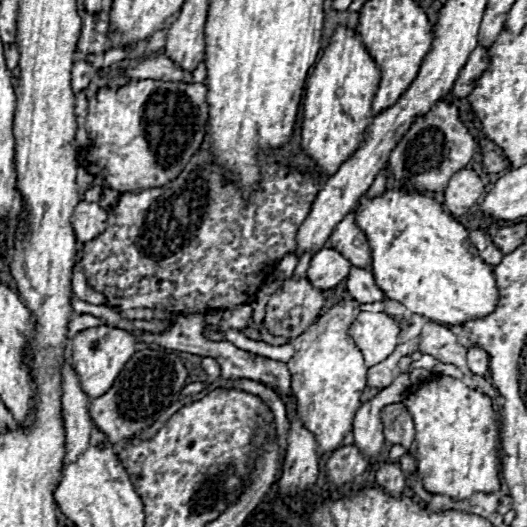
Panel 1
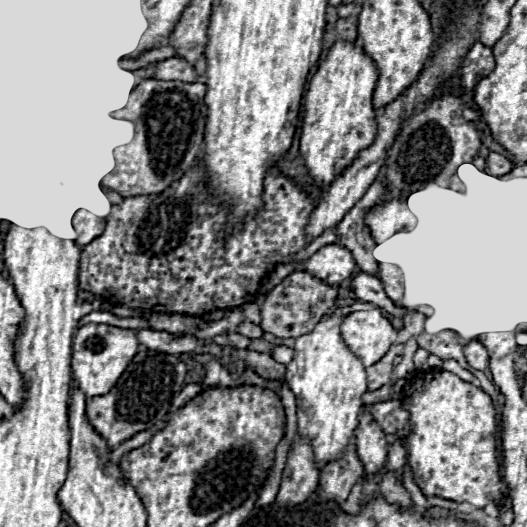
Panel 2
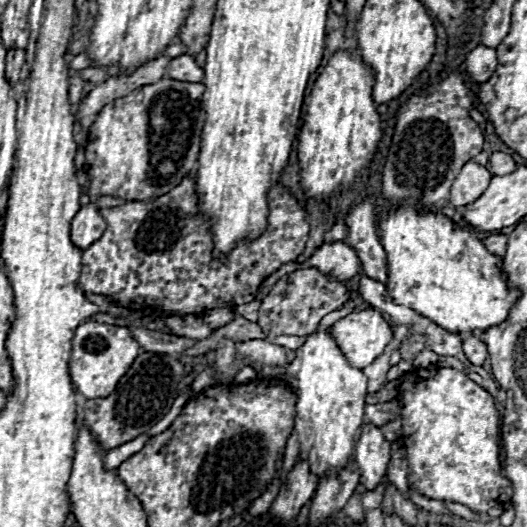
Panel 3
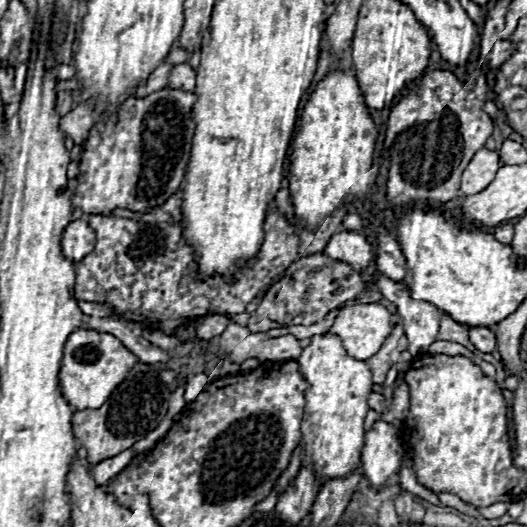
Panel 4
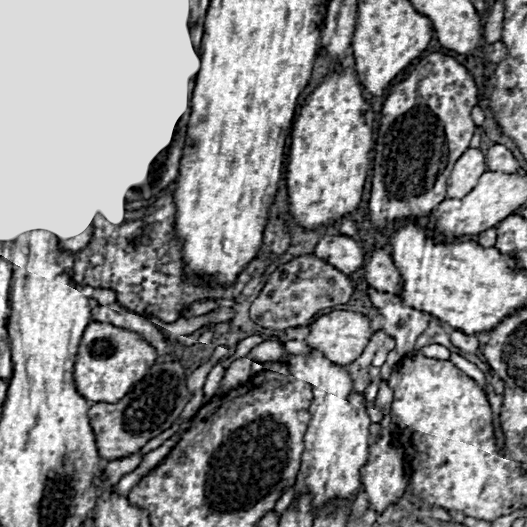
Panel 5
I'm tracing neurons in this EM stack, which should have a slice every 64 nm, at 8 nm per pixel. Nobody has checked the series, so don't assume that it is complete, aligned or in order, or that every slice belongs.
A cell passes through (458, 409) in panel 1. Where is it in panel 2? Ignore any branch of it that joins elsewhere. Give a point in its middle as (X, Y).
(452, 452)

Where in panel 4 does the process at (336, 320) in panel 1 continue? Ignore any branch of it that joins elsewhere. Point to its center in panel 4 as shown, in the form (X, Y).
(332, 430)

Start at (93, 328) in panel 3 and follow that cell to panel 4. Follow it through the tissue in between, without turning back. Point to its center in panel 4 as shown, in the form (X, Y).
(95, 365)

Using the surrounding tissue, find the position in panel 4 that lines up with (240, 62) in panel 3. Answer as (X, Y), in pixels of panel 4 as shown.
(233, 71)

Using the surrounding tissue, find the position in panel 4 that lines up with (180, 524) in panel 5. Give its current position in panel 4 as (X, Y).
(178, 511)

